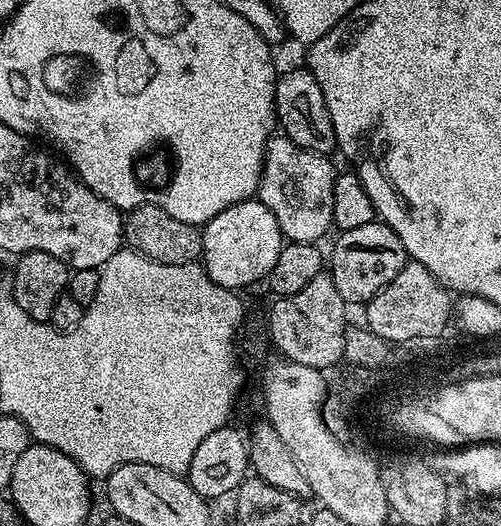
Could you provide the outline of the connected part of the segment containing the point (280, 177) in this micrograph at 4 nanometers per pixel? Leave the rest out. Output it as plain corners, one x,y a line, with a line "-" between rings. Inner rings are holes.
272,135
267,142
267,150
263,155
263,175
259,178
257,198
277,218
277,226
281,226
284,237
293,243
314,244
321,241
327,231
332,231
333,218
333,186
337,168
330,164
328,157
322,152
310,152
297,146
287,136

